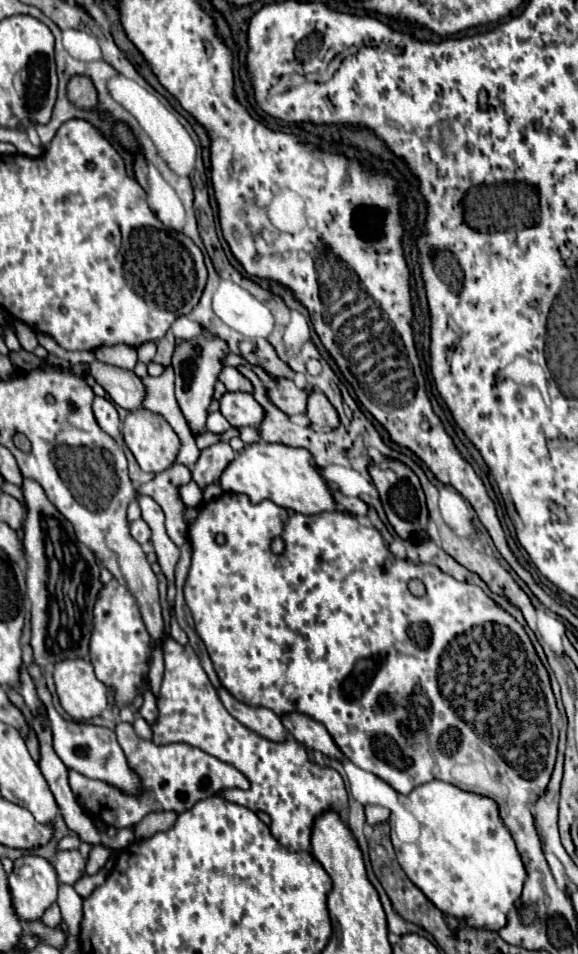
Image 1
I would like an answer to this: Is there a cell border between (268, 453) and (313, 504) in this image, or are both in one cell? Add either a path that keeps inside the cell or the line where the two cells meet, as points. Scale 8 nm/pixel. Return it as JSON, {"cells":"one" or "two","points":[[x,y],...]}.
{"cells":"one","points":[[285,484]]}

